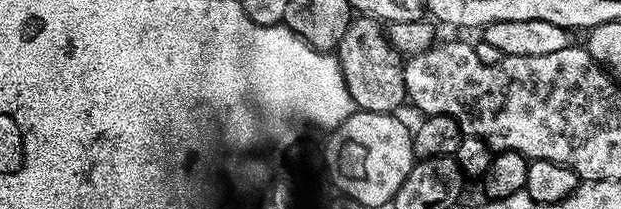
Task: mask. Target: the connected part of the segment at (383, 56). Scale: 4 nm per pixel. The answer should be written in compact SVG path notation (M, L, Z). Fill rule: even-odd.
M354 17L343 40L339 40L336 56L341 61L341 71L357 110L397 114L401 105L406 105L405 62L395 48L391 48L386 27L376 18Z

